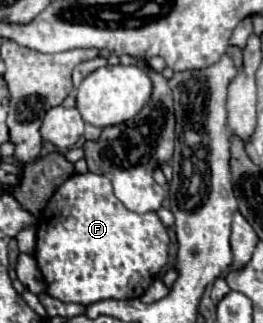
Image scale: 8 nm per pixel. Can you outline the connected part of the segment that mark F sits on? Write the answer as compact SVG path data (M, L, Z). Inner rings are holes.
M71 174L51 196L37 220L37 248L35 260L47 282L47 294L61 302L93 304L97 300L139 298L155 280L159 270L167 264L169 234L155 212L137 214L127 210L113 194L109 178L103 174Z

